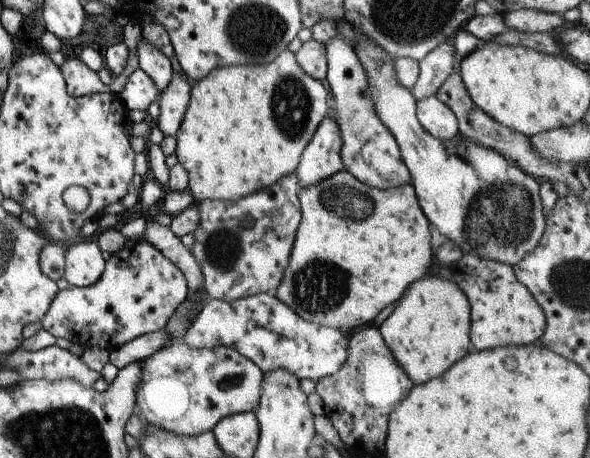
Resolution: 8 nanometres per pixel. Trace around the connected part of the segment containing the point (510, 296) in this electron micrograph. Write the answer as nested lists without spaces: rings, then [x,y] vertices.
[[[464,254],[451,264],[450,272],[452,281],[469,301],[468,339],[475,350],[486,351],[509,345],[523,346],[540,338],[546,325],[543,311],[531,293],[519,284],[509,265],[484,259],[476,254]]]

